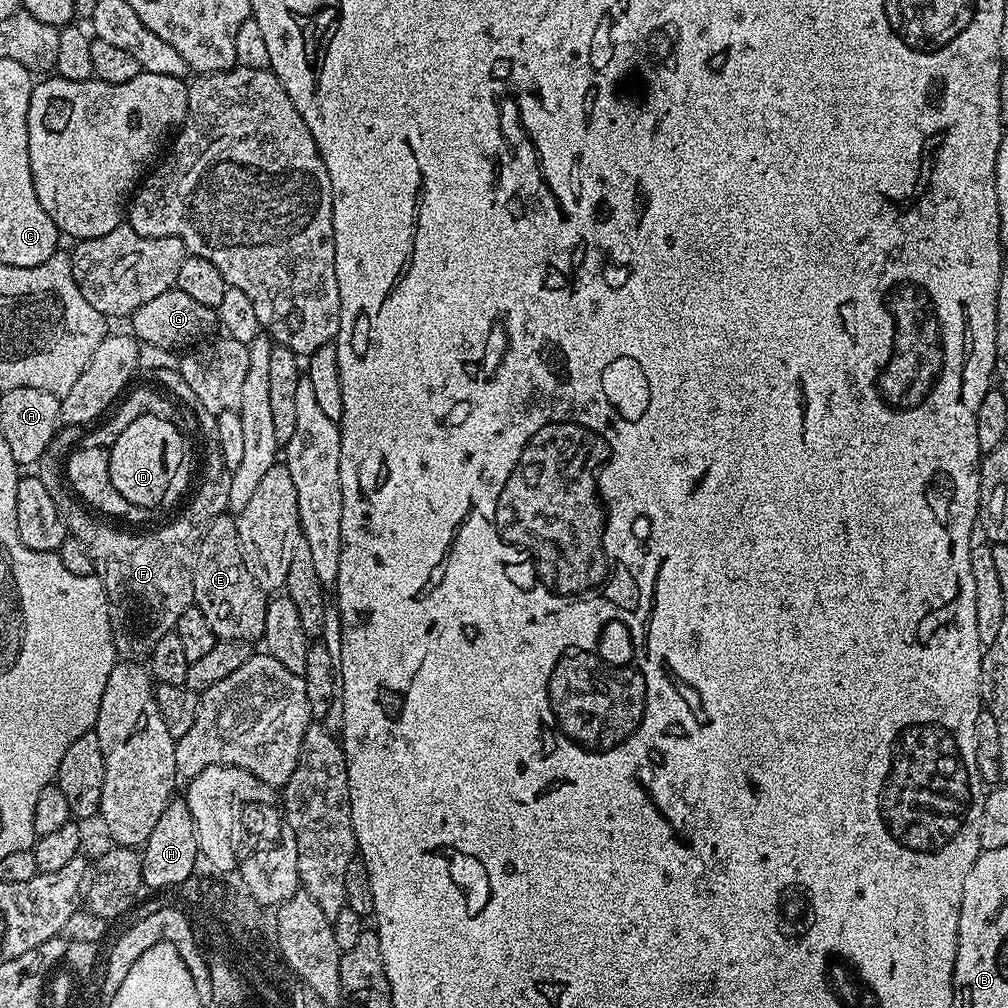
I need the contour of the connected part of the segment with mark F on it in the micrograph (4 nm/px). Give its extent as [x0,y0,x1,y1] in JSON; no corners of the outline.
[34,424,200,662]

